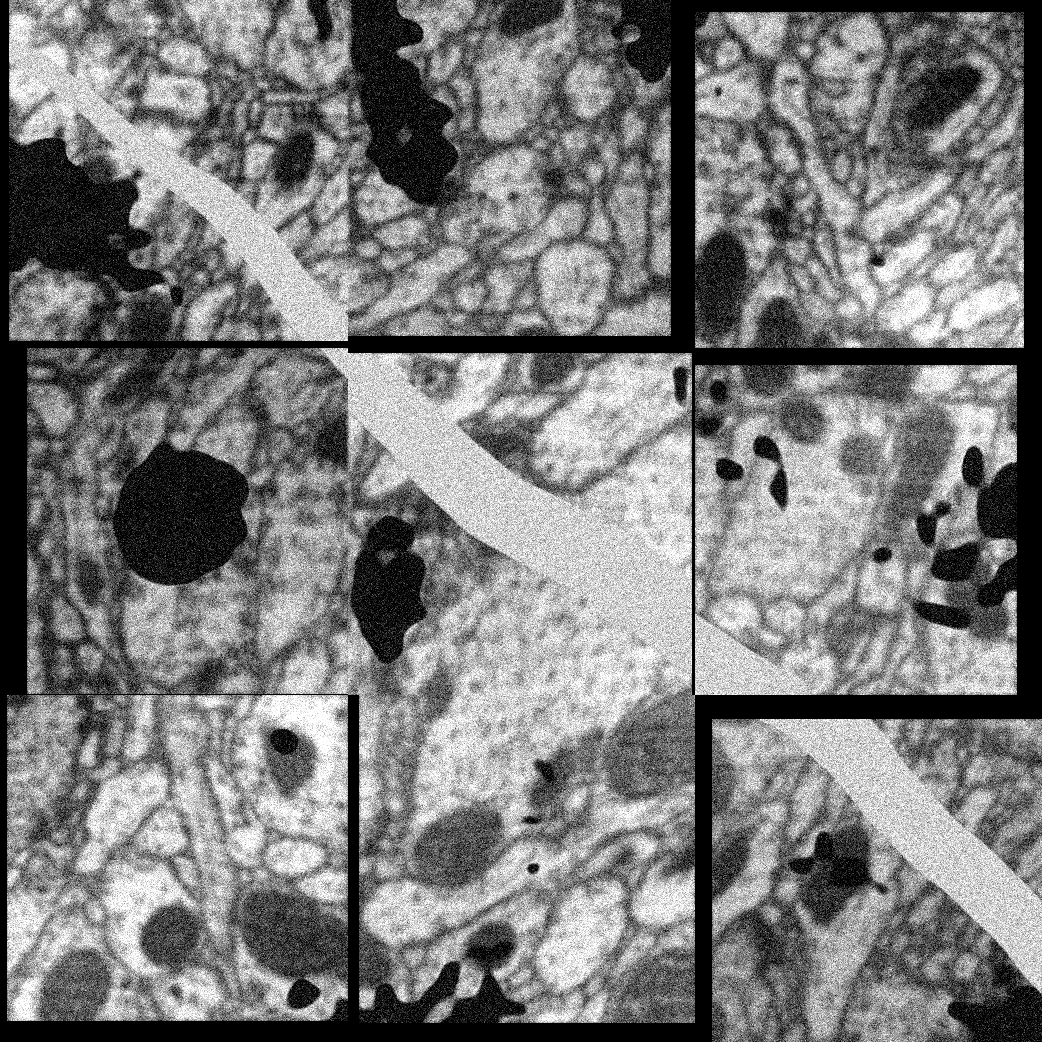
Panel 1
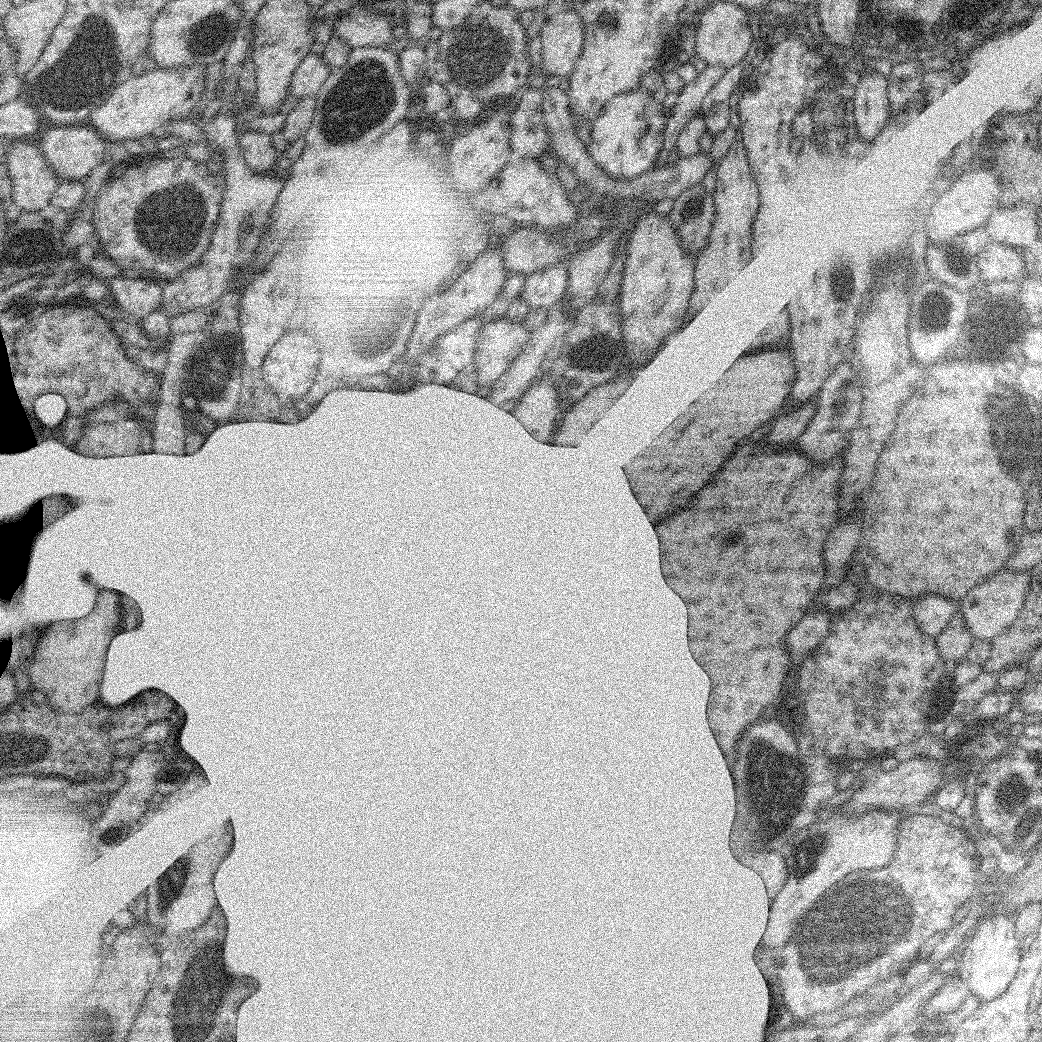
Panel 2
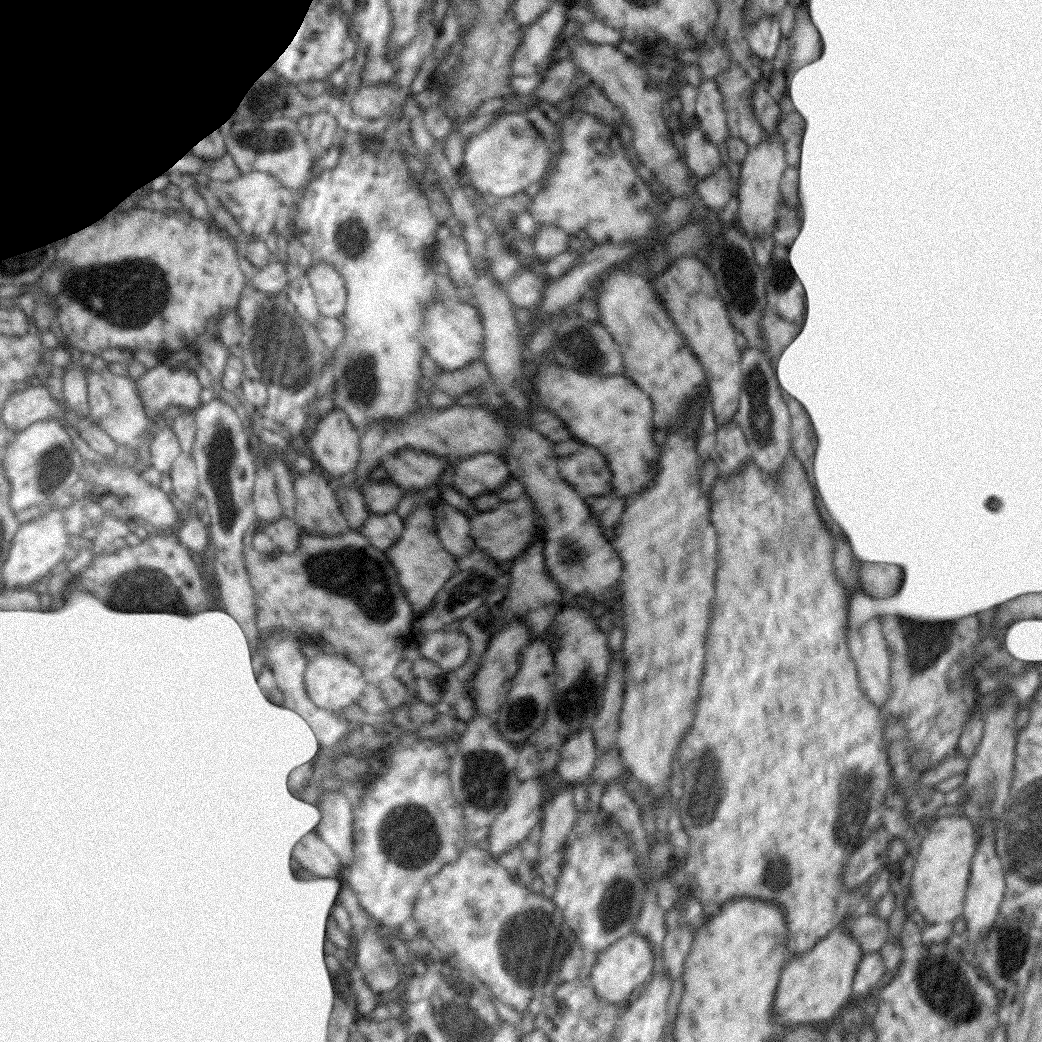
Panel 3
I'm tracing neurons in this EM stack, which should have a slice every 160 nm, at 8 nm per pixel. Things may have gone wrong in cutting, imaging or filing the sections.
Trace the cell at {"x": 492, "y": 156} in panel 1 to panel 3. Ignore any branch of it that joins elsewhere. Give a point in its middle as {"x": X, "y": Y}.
{"x": 450, "y": 334}

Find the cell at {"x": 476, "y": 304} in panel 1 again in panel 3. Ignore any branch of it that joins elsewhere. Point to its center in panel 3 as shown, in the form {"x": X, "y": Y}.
{"x": 480, "y": 475}

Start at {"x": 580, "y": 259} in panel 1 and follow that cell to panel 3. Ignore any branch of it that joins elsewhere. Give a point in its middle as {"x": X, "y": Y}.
{"x": 609, "y": 414}

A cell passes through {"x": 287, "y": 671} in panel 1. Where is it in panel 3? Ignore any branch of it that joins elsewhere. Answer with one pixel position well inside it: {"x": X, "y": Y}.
{"x": 521, "y": 815}

